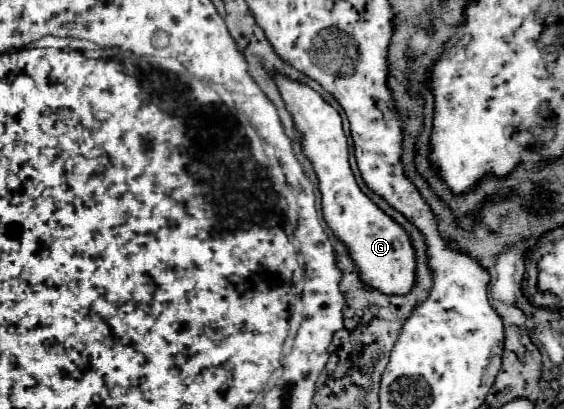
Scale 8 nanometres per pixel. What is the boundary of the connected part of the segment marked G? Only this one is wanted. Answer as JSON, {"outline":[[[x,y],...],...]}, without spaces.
{"outline":[[[272,72],[272,80],[276,82],[286,110],[294,120],[294,128],[302,138],[302,152],[312,162],[318,176],[324,220],[348,248],[348,254],[360,272],[360,280],[388,296],[408,294],[416,286],[416,252],[412,240],[406,230],[380,210],[356,184],[348,162],[348,140],[342,130],[340,114],[310,86],[290,80],[280,72]]]}

